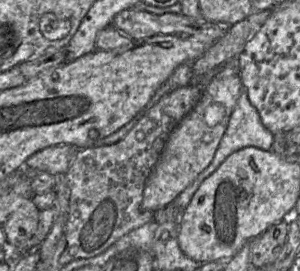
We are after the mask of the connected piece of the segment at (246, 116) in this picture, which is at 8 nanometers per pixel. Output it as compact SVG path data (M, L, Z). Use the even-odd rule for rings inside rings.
M244 89L231 113L226 131L219 143L211 163L195 178L195 180L173 201L179 210L180 216L190 203L193 195L202 182L208 178L224 161L234 152L245 147L256 147L266 151L272 151L274 135L263 125L257 109L250 103L247 91Z

